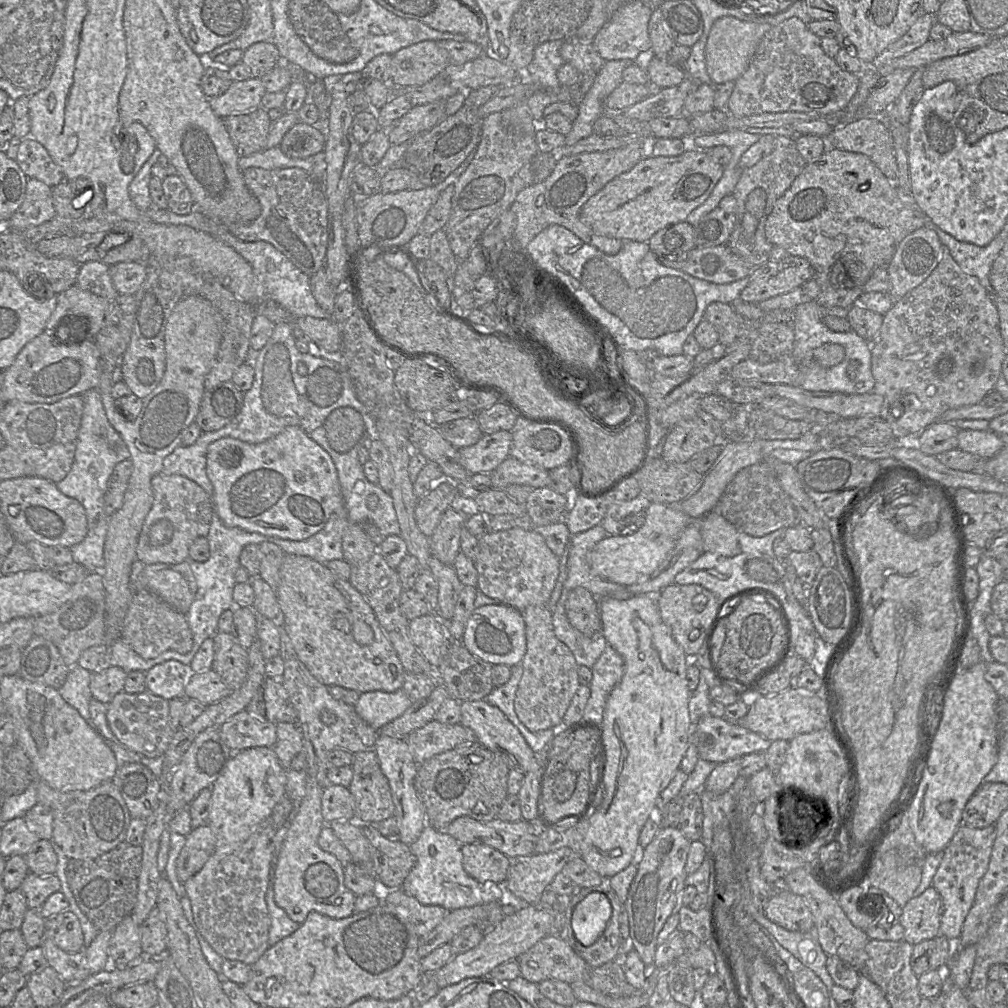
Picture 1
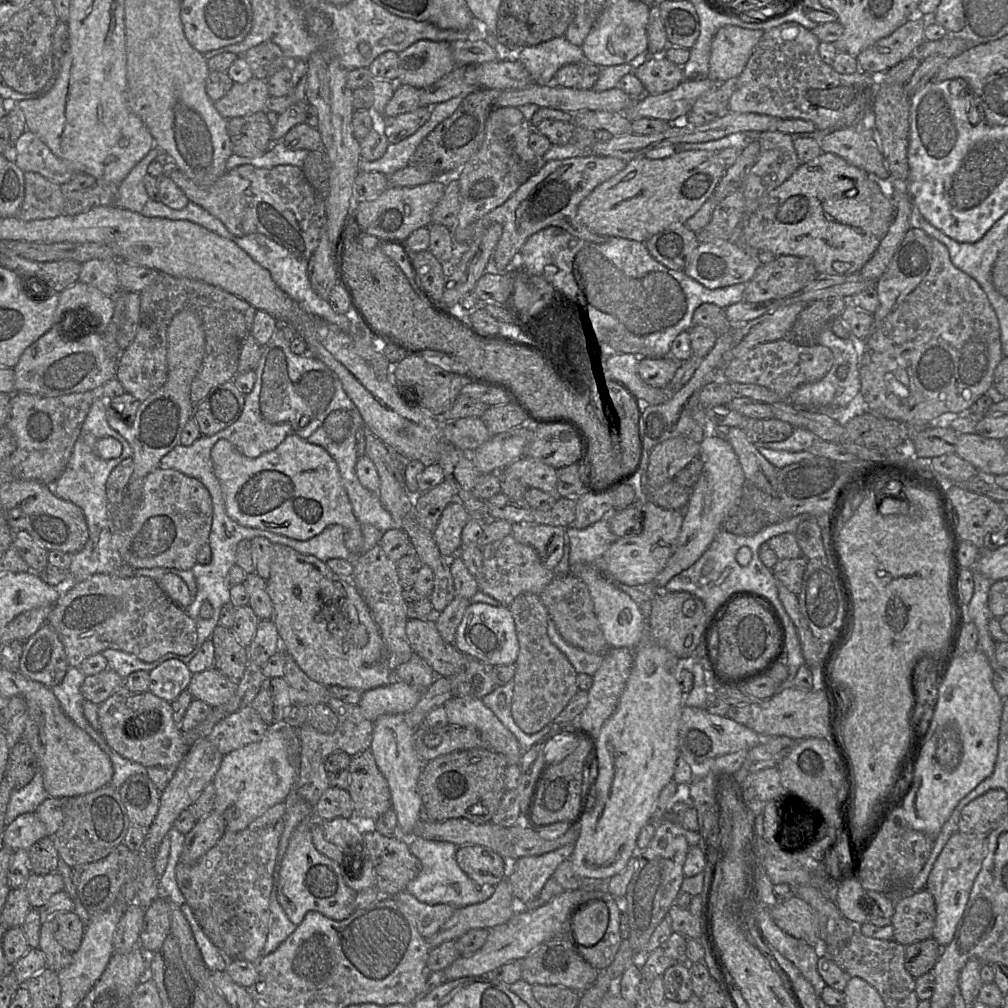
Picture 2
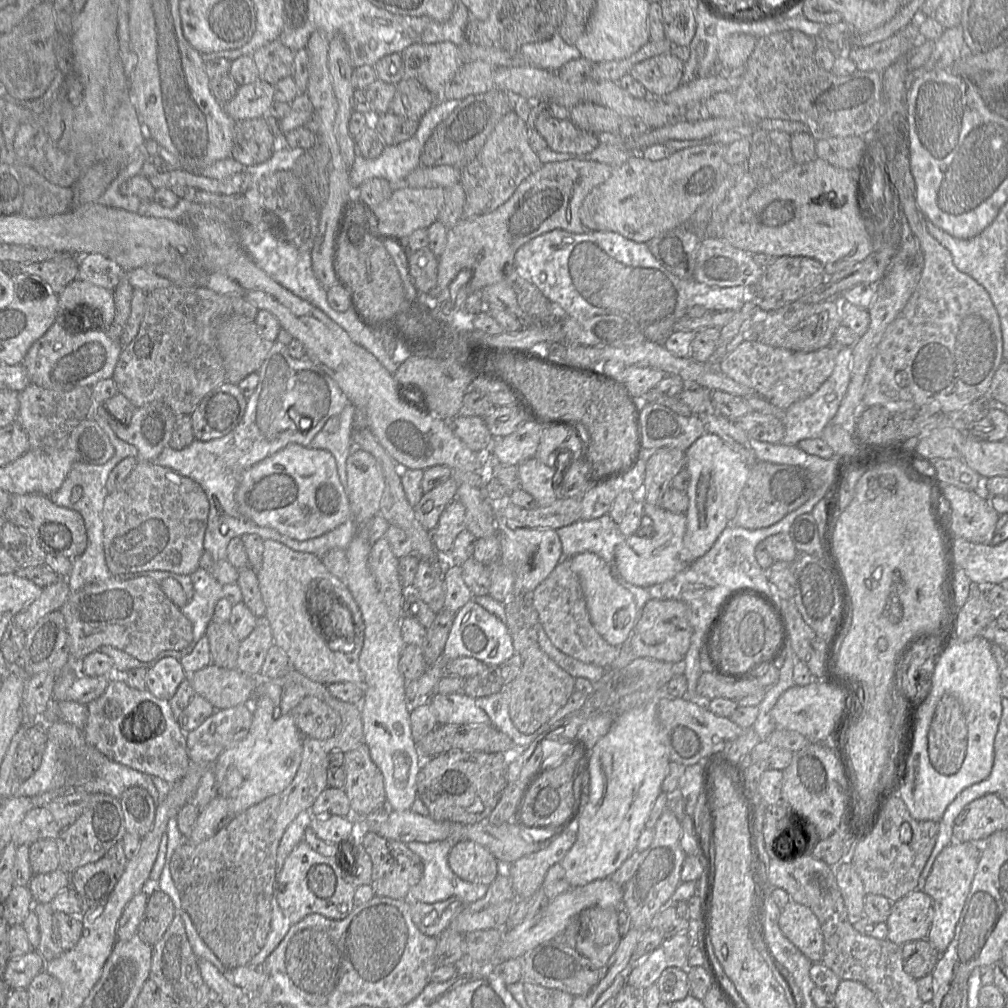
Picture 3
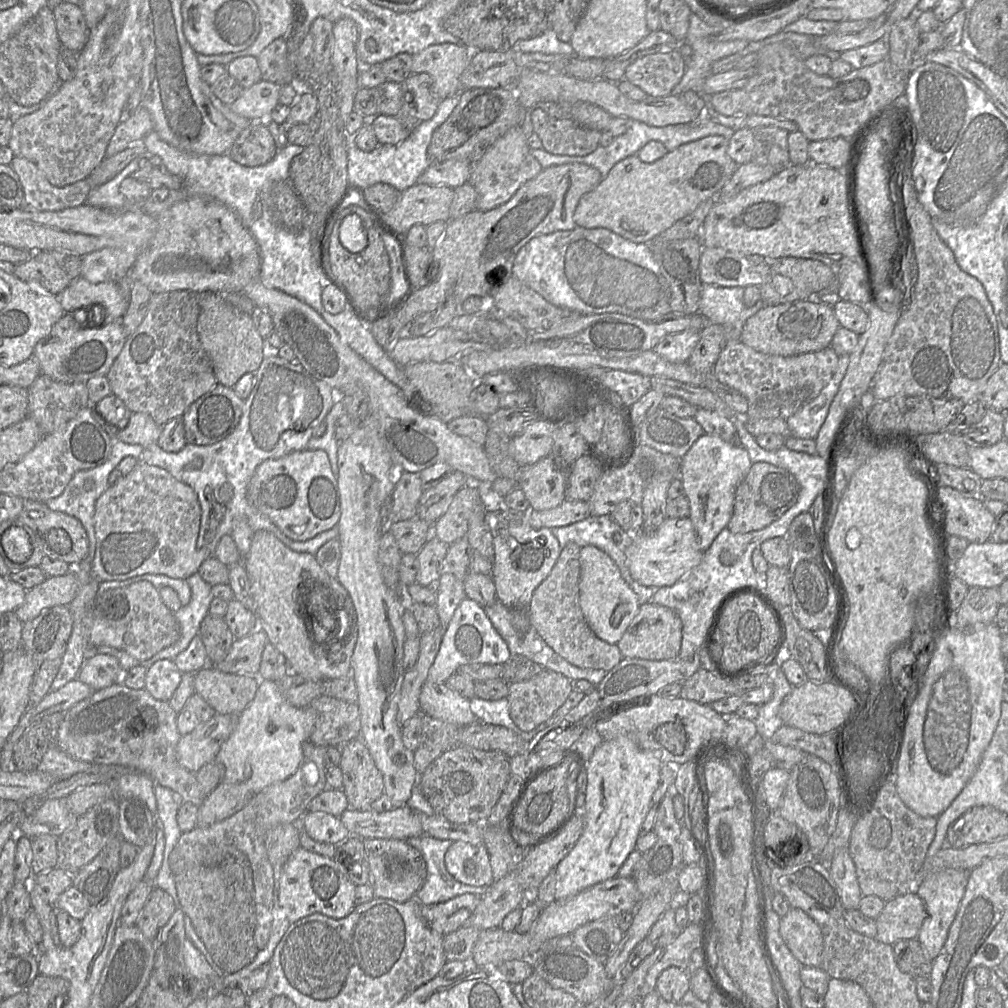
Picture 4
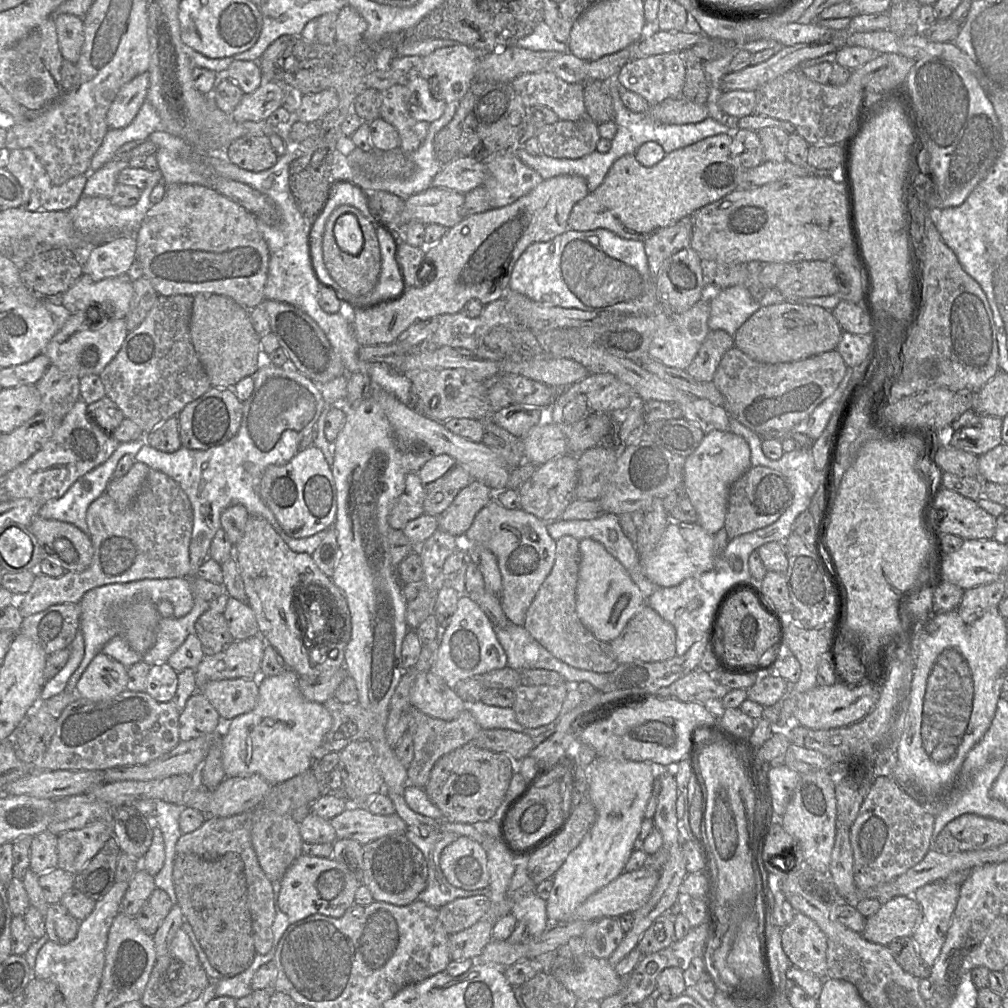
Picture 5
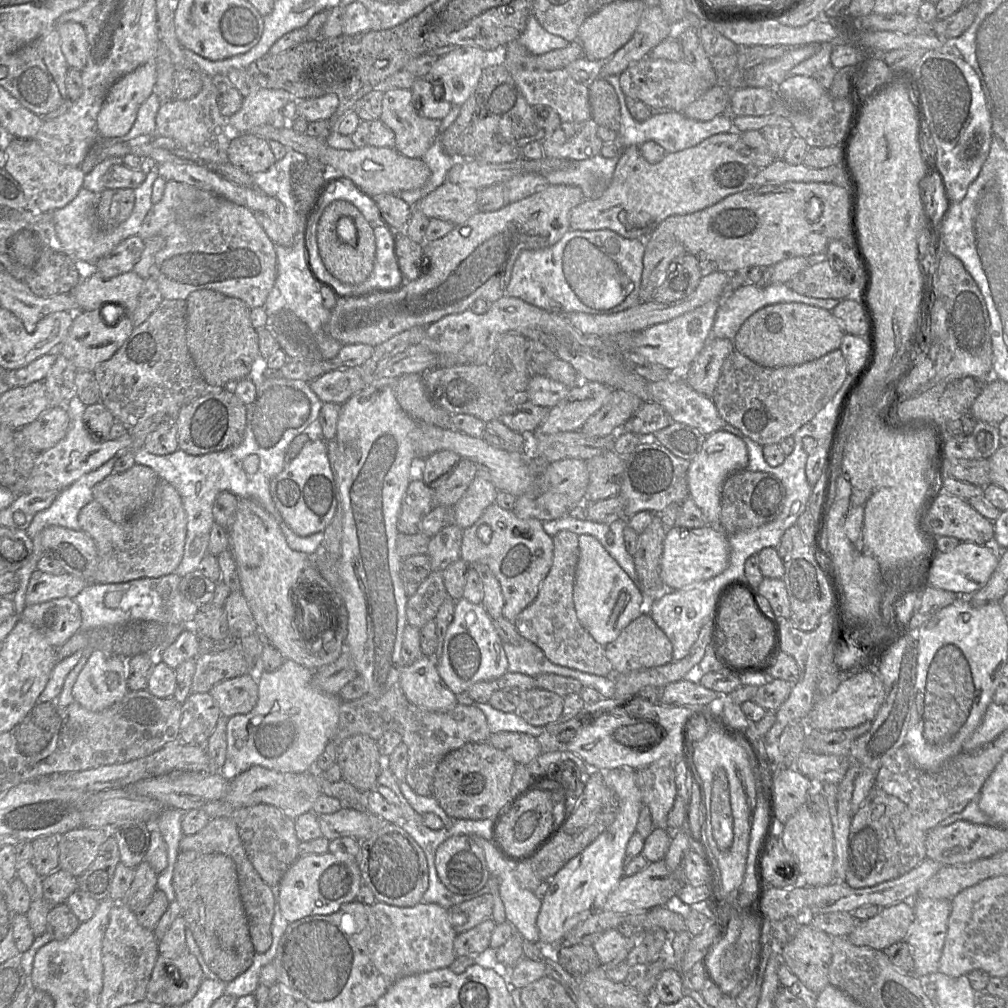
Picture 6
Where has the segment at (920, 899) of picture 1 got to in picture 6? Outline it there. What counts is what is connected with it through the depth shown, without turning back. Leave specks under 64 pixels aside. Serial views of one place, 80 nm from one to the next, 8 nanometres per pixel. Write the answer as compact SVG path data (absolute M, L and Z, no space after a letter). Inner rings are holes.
M900 902L881 908L872 918L858 921L847 938L856 946L883 951L892 944L905 940L914 920L912 903Z

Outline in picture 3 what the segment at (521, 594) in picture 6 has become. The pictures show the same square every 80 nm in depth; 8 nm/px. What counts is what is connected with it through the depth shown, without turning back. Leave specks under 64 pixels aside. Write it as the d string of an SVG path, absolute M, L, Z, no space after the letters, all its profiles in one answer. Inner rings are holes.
M497 520L495 534L499 539L498 559L515 577L514 594L532 593L563 559L561 541L556 530L526 527L511 529L503 520Z

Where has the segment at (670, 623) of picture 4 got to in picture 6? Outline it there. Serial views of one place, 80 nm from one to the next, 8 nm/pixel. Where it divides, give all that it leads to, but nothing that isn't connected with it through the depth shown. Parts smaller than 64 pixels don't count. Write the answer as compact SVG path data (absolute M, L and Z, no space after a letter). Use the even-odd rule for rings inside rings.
M647 611L626 626L618 637L605 647L605 655L610 661L613 673L620 674L632 670L663 666L672 660L673 646L666 634L656 625Z

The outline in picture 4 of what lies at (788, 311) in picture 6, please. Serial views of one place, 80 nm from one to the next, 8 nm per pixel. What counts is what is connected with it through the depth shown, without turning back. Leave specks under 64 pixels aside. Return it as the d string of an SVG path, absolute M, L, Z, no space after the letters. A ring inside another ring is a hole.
M808 299L759 310L743 325L739 341L764 354L795 356L830 347L839 327L833 306Z

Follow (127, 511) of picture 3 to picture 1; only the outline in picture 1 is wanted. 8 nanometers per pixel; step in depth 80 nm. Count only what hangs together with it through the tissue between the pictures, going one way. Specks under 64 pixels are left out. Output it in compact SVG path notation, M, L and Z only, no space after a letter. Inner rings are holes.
M161 472L151 480L153 504L145 517L136 548L137 560L145 565L179 564L190 560L189 547L198 537L208 535L212 517L212 496L196 482L177 474Z

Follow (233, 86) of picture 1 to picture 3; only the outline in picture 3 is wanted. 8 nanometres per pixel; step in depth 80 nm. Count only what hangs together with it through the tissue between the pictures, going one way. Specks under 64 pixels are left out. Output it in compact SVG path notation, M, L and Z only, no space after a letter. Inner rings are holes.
M259 78L239 86L236 95L223 105L225 112L235 121L263 117L274 101L274 85Z

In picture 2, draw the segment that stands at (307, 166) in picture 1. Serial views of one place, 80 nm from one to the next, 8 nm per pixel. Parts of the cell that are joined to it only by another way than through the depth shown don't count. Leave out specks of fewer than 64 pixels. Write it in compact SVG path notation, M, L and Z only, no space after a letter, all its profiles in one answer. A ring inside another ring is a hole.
M275 142L269 150L258 157L240 157L232 154L226 161L226 170L230 171L242 165L252 165L256 168L271 169L278 165L293 165L300 167L303 165L309 151L290 150L283 142Z

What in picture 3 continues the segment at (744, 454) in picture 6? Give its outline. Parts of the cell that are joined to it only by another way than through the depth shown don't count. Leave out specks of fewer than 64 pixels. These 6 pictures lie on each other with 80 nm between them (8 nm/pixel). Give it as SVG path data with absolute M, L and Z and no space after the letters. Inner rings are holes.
M704 433L686 451L685 468L690 474L686 490L689 499L686 516L686 530L680 559L693 563L706 554L722 531L736 515L740 494L750 474L750 467L741 455L726 444L719 436Z

